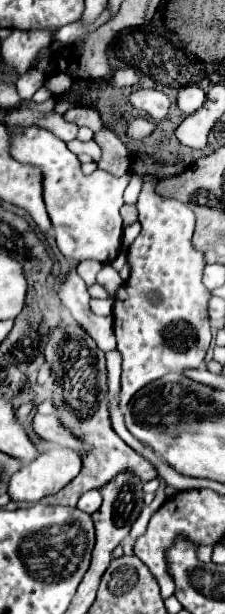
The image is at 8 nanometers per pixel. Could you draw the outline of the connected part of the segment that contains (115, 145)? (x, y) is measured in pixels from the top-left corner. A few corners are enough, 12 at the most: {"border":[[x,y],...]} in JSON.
{"border":[[107,128],[95,134],[99,168],[121,176],[131,160],[125,144]]}

